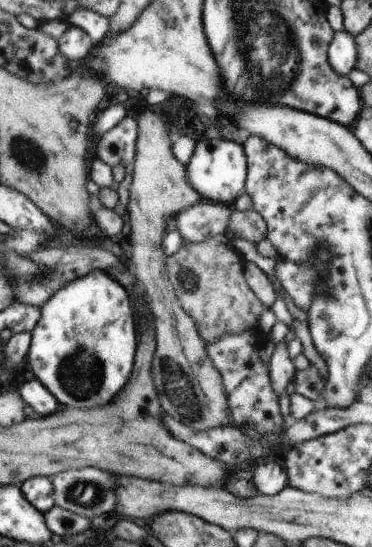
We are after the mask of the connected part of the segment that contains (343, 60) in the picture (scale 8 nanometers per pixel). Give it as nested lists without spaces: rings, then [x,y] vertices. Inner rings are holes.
[[[345,30],[335,32],[334,40],[327,50],[327,62],[330,62],[335,74],[347,76],[354,68],[356,55],[355,38]]]

